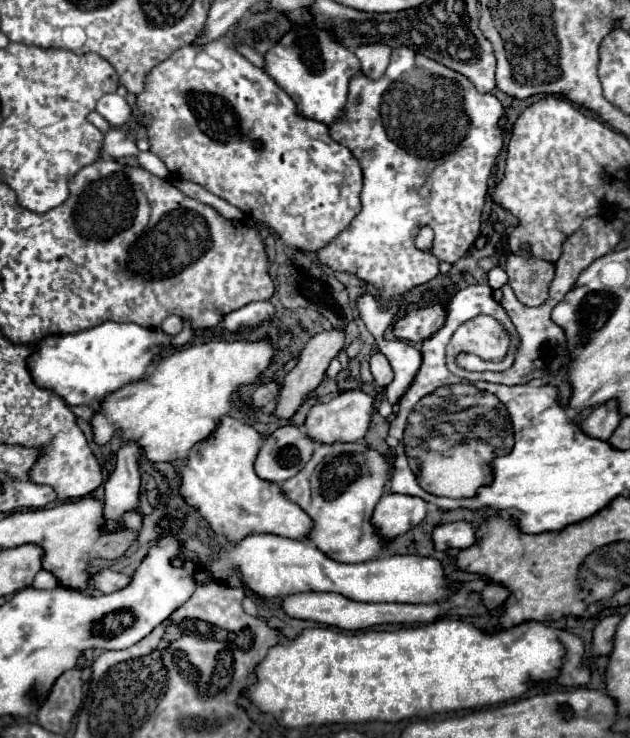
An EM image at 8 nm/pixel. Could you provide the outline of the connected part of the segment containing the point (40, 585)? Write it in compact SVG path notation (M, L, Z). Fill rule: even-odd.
M40 571L36 577L34 577L34 587L36 589L56 589L60 585L60 581L58 581L58 577L54 575L54 573L50 573L50 571Z

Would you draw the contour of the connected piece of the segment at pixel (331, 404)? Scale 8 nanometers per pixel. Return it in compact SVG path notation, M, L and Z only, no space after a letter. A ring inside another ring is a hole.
M348 389L340 395L336 395L328 403L316 403L310 409L310 413L304 421L304 429L314 441L320 441L320 443L360 441L360 439L364 439L364 435L370 427L374 411L376 411L376 407L374 407L374 397L372 395L368 395L364 391L358 391L358 389Z

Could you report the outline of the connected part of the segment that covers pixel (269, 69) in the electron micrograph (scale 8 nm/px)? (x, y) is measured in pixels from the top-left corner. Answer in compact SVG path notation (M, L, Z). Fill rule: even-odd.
M294 31L294 35L286 35L270 55L264 55L264 59L266 73L294 99L304 117L332 125L346 115L348 85L352 77L360 73L360 63L350 49L338 47L330 35L322 35L322 31Z

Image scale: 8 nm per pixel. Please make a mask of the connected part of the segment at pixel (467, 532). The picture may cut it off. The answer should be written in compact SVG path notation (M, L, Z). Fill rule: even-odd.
M454 521L454 523L444 523L438 525L432 533L434 545L440 551L446 551L448 545L456 549L466 549L474 543L476 539L476 527L468 521Z

